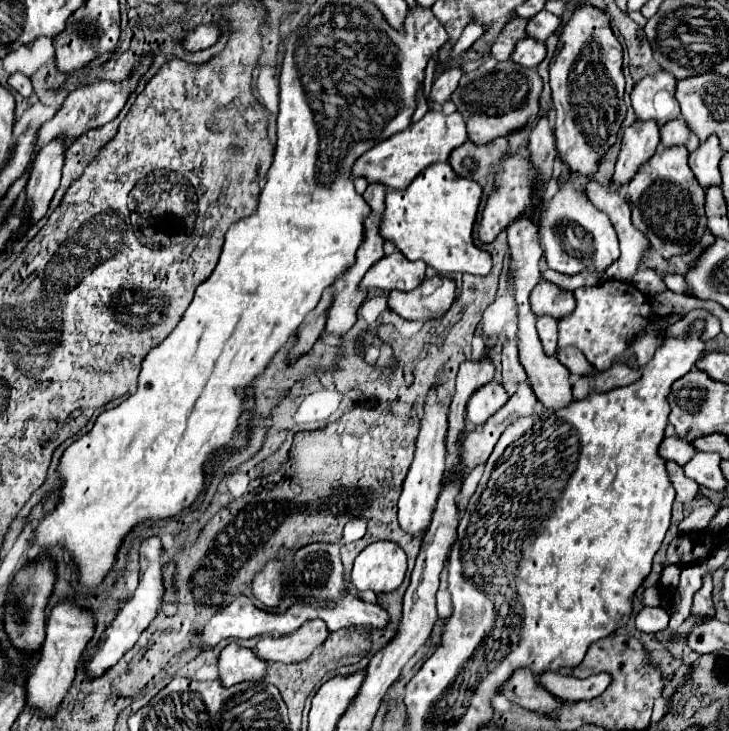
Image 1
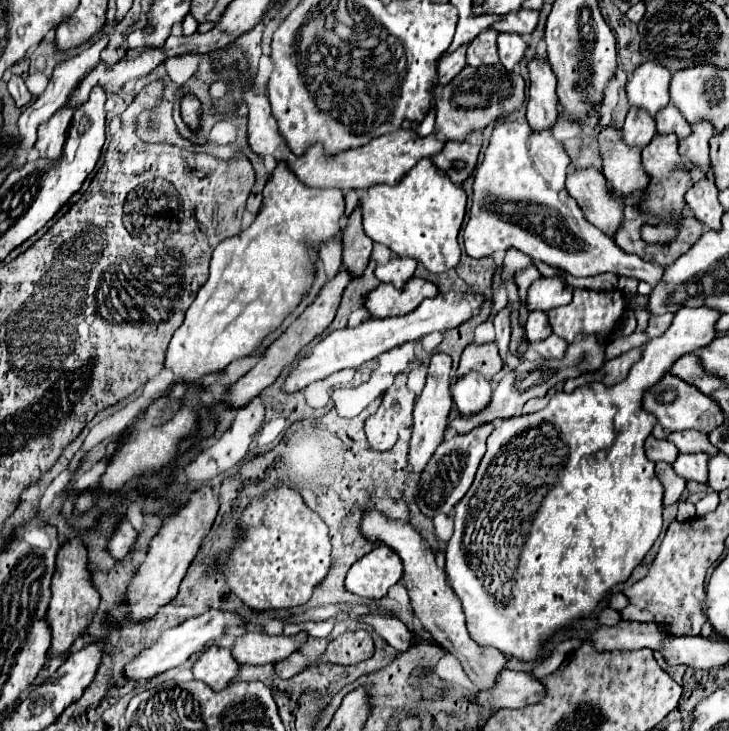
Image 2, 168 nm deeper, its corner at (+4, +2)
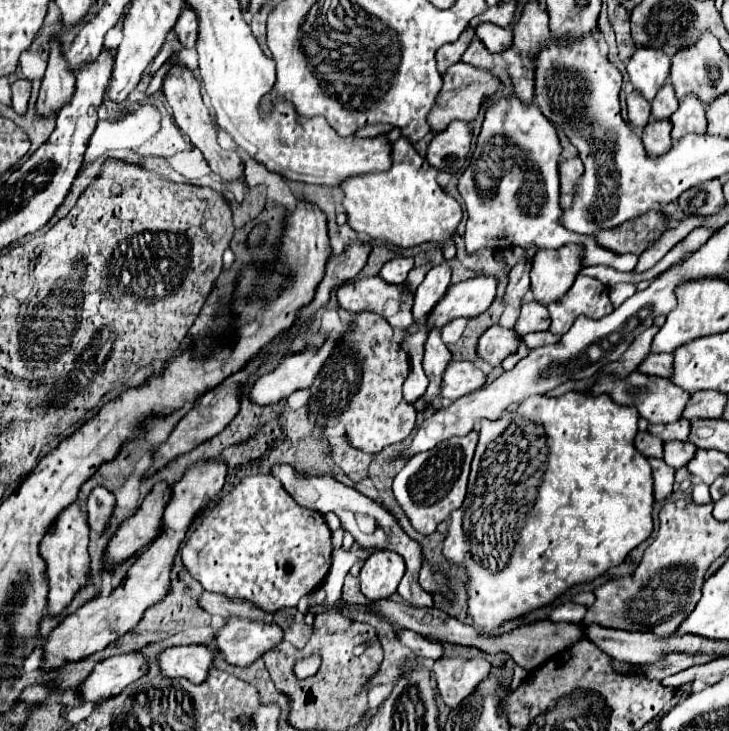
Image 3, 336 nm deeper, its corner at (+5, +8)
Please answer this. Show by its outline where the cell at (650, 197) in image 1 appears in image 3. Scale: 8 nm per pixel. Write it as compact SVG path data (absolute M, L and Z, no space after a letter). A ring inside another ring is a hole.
M650 121L642 133L644 149L650 157L660 157L670 151L672 139L670 139L672 125L670 121Z

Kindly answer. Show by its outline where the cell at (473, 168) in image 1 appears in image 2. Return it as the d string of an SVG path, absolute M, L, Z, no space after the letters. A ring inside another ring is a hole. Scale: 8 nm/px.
M481 133L467 135L465 141L447 141L439 155L433 155L431 161L449 175L453 183L463 183L475 169L477 157L481 151Z

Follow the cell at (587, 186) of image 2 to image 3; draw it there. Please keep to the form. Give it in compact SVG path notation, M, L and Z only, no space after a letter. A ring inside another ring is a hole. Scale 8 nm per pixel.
M580 157L568 159L560 163L560 193L562 193L562 207L570 209L574 203L574 195L576 195L576 181L582 177L584 173L584 163Z

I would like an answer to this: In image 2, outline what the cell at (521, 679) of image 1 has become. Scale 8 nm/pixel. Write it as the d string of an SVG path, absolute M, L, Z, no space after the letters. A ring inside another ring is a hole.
M371 507L363 509L363 519L361 519L359 529L367 541L387 545L401 555L403 565L405 565L403 587L407 589L415 617L421 621L421 625L433 635L433 639L447 653L451 653L459 659L465 675L477 685L477 689L491 689L495 683L495 677L503 671L503 663L507 661L507 657L501 651L495 651L493 647L479 647L479 643L475 643L469 637L459 597L447 585L445 571L435 565L435 553L427 545L427 541L407 521L401 521L401 519L391 521L385 515L381 515L377 509L371 509Z

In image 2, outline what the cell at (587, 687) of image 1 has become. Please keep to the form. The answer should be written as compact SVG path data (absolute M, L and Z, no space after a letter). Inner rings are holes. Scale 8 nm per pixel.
M503 671L491 691L475 695L475 703L485 709L523 709L527 703L541 701L543 695L543 685L529 673Z

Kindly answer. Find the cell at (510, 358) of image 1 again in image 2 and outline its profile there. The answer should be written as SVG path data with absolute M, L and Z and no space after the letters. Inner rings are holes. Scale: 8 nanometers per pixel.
M503 307L503 309L495 315L493 323L495 323L495 331L497 331L495 343L499 345L499 353L501 353L501 357L505 359L505 355L507 355L507 345L509 345L509 339L511 339L511 309L509 309L509 307Z

